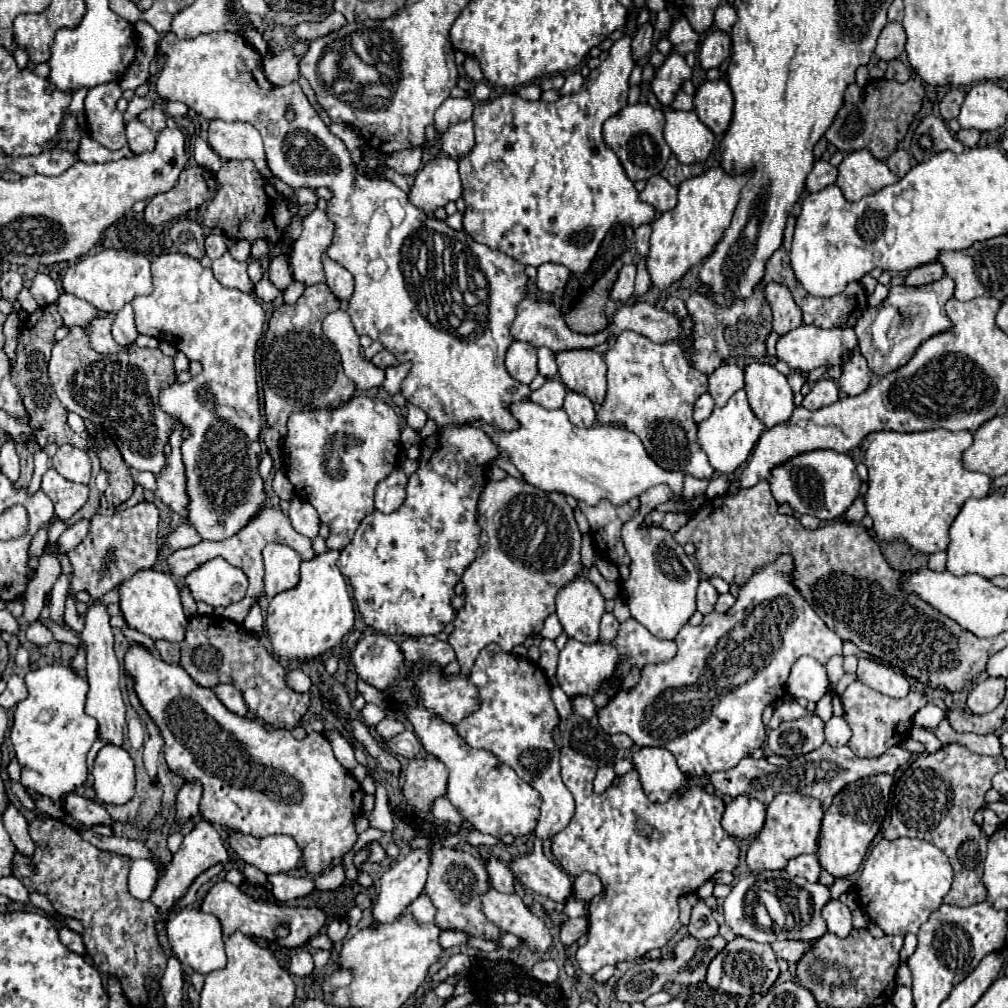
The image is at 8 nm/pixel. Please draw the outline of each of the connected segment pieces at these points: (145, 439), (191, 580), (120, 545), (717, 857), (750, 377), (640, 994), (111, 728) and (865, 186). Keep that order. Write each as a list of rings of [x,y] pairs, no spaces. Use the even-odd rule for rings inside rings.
[[[71,328],[67,338],[59,340],[53,346],[53,356],[49,360],[49,380],[53,392],[59,396],[59,400],[69,412],[75,412],[81,418],[89,418],[91,422],[101,424],[111,434],[129,468],[137,472],[149,470],[155,476],[157,472],[161,472],[161,468],[165,468],[165,444],[175,430],[175,420],[159,408],[159,392],[175,382],[173,358],[165,356],[159,348],[139,348],[137,344],[127,346],[117,354],[99,354],[89,348],[89,336],[81,328]]]
[[[213,558],[185,578],[195,600],[209,606],[231,606],[247,594],[247,576],[223,558]]]
[[[143,500],[145,504],[137,504],[135,508],[119,510],[113,516],[95,514],[93,526],[89,528],[89,534],[83,538],[79,546],[67,552],[69,562],[73,566],[71,578],[69,578],[69,592],[77,594],[81,590],[89,592],[93,600],[103,596],[105,592],[119,586],[123,580],[131,578],[137,570],[153,568],[157,562],[157,522],[159,522],[159,510],[153,502]],[[123,512],[131,512],[131,518]],[[113,558],[113,562],[109,562]]]
[[[561,748],[561,778],[563,778],[565,786],[569,788],[569,792],[571,792],[573,798],[575,798],[575,814],[573,814],[571,822],[569,822],[561,832],[557,832],[557,834],[551,838],[551,852],[553,852],[555,860],[561,864],[561,868],[563,868],[569,876],[575,878],[575,876],[579,876],[583,870],[587,870],[587,872],[597,874],[597,876],[601,878],[601,882],[603,882],[603,892],[601,892],[599,896],[595,896],[593,902],[589,902],[589,906],[587,906],[587,910],[589,910],[589,914],[587,914],[587,918],[589,918],[587,944],[585,944],[583,948],[577,950],[577,964],[579,964],[579,968],[581,968],[583,972],[587,972],[587,974],[595,974],[595,972],[597,972],[601,966],[605,966],[605,964],[619,964],[619,962],[623,962],[623,960],[625,960],[625,962],[641,960],[641,958],[647,956],[649,950],[663,948],[663,946],[677,934],[677,930],[681,928],[681,922],[679,922],[679,906],[677,906],[679,896],[697,892],[699,886],[705,884],[707,880],[711,880],[717,872],[721,872],[721,870],[733,872],[733,870],[737,868],[737,864],[739,864],[739,844],[737,844],[737,840],[735,840],[733,836],[729,836],[729,834],[721,828],[721,814],[723,814],[723,810],[725,810],[725,804],[723,804],[723,800],[721,800],[717,794],[711,794],[711,792],[707,792],[707,790],[701,788],[701,786],[689,786],[685,792],[673,792],[671,798],[669,798],[667,802],[663,802],[663,804],[651,802],[651,800],[647,798],[647,794],[643,792],[643,788],[641,788],[639,772],[637,772],[637,770],[631,770],[631,772],[627,772],[625,776],[615,778],[613,784],[611,784],[603,794],[597,794],[597,792],[593,792],[595,770],[597,770],[597,762],[595,762],[595,760],[591,760],[591,758],[587,758],[587,756],[579,754],[579,752],[575,752],[573,748]]]
[[[751,362],[745,366],[745,392],[753,414],[767,426],[785,424],[793,414],[793,390],[787,378],[773,366]]]
[[[693,936],[683,938],[677,946],[675,946],[675,958],[673,960],[645,960],[639,962],[635,966],[631,966],[617,982],[615,982],[615,998],[619,1002],[643,1002],[647,1000],[651,994],[659,992],[665,988],[667,982],[677,982],[677,984],[699,984],[701,980],[705,980],[705,972],[709,962],[725,948],[725,940],[721,936],[715,936],[711,940],[697,940]]]
[[[89,604],[89,612],[85,616],[85,630],[81,632],[81,640],[87,648],[87,706],[85,714],[93,716],[99,724],[99,740],[103,744],[123,746],[123,724],[125,724],[125,702],[119,686],[121,665],[113,652],[113,632],[109,626],[109,614],[103,604]]]
[[[855,150],[845,154],[837,170],[839,176],[835,184],[851,202],[857,202],[863,196],[873,194],[879,188],[899,180],[895,174],[891,174],[887,164],[883,160],[877,160],[869,150]]]

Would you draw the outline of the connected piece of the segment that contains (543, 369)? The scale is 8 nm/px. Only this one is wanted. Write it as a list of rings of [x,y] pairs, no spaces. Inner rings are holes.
[[[537,348],[537,356],[539,356],[539,374],[543,374],[545,378],[553,378],[557,374],[557,364],[555,364],[555,354],[549,348]]]

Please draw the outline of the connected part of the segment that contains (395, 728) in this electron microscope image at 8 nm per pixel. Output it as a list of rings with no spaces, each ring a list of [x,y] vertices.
[[[383,718],[383,720],[375,726],[375,730],[379,732],[381,738],[391,740],[393,736],[401,734],[401,732],[405,730],[405,726],[403,726],[403,722],[399,722],[399,720],[395,720],[395,718]]]

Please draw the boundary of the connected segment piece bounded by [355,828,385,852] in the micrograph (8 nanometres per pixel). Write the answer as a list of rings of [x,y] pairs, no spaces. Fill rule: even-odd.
[[[367,828],[367,830],[357,838],[357,842],[355,842],[355,852],[359,852],[365,844],[369,844],[369,842],[373,842],[373,840],[381,840],[381,838],[383,838],[383,834],[385,834],[385,832],[381,832],[381,830]]]

